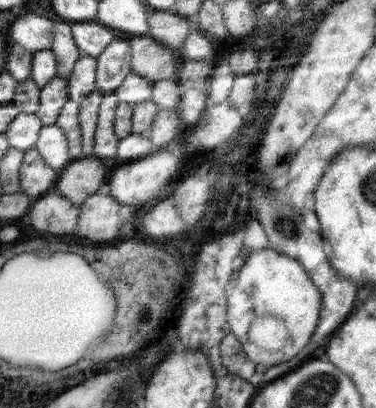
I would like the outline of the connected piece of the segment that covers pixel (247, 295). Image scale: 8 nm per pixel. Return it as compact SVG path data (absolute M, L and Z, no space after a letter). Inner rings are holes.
M269 246L261 251L252 251L233 278L233 283L228 289L227 321L231 334L240 342L246 357L256 365L270 367L294 358L310 343L318 325L320 307L321 292L314 286L302 264Z

